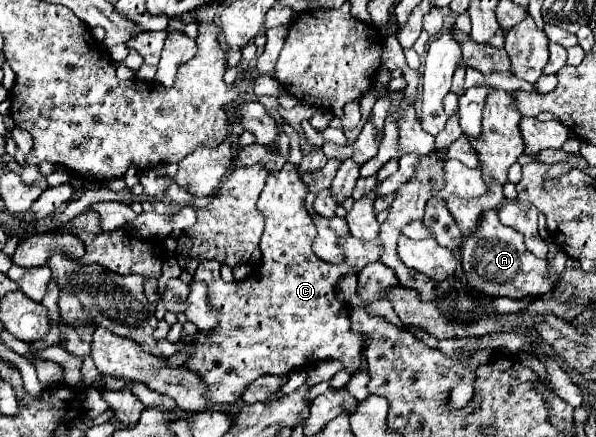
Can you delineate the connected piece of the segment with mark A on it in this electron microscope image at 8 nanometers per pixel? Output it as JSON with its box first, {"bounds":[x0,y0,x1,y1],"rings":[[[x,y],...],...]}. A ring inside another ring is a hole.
{"bounds":[461,210,555,298],"rings":[[[487,210],[481,214],[477,222],[477,230],[469,234],[469,240],[477,238],[477,252],[463,252],[461,262],[463,262],[463,272],[467,278],[467,284],[489,298],[541,298],[545,296],[555,284],[545,276],[547,270],[547,260],[541,260],[533,256],[525,244],[521,234],[517,234],[513,228],[507,228],[499,222],[497,210]]]}

